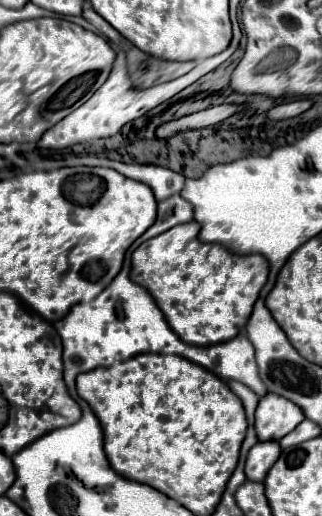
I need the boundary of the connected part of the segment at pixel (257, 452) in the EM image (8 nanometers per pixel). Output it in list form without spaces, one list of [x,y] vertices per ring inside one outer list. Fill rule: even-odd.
[[[256,443],[246,459],[246,477],[250,481],[264,481],[270,467],[280,457],[280,445],[278,443]]]

